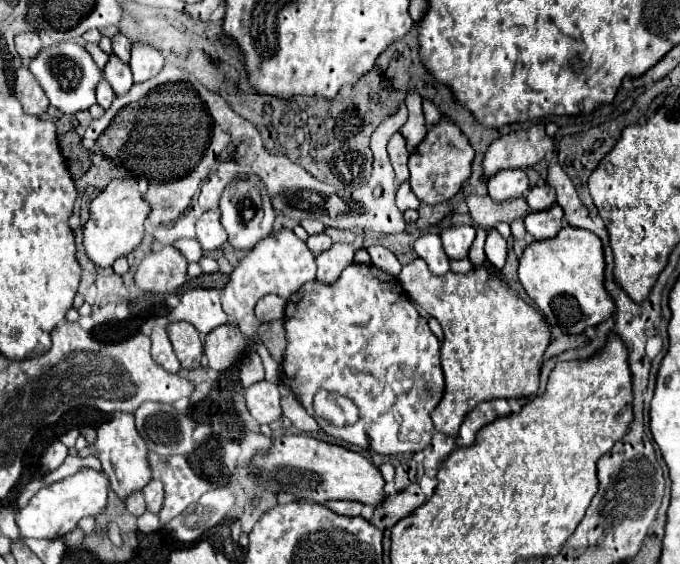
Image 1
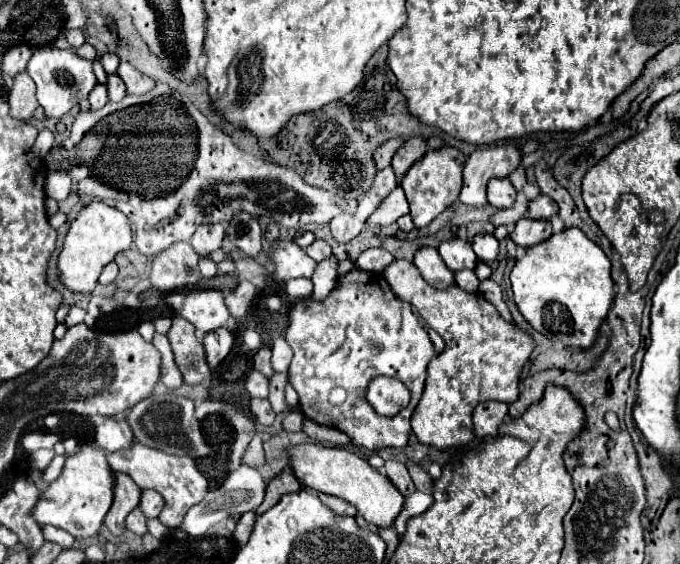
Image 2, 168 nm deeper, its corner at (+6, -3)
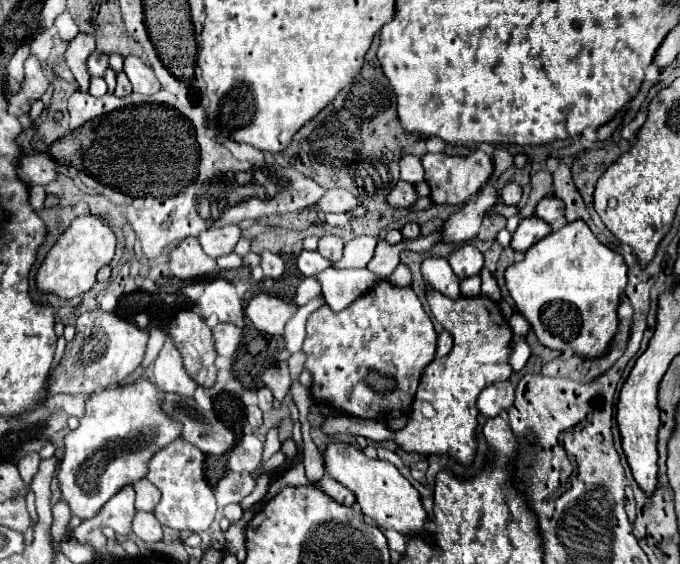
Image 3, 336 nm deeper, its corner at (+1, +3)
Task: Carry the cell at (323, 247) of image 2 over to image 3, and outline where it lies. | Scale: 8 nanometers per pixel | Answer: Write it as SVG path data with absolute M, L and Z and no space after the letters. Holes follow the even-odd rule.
M322 236L320 238L320 246L318 246L318 252L330 260L330 262L338 262L342 258L342 248L344 248L344 242L340 236Z

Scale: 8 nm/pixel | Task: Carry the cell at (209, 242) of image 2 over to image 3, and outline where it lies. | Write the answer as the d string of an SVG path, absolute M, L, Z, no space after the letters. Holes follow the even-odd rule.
M228 224L228 226L222 226L218 230L206 230L198 236L200 244L202 244L202 250L210 256L210 258L220 258L220 256L226 256L234 250L236 242L240 240L242 232L238 226L234 224Z

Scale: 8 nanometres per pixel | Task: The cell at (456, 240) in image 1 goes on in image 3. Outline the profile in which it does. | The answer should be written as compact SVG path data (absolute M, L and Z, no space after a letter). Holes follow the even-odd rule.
M464 244L462 248L458 248L458 250L454 250L450 254L448 262L450 262L454 274L460 280L464 280L464 278L470 278L474 274L480 274L480 270L484 266L484 256L482 256L482 252L476 246Z

